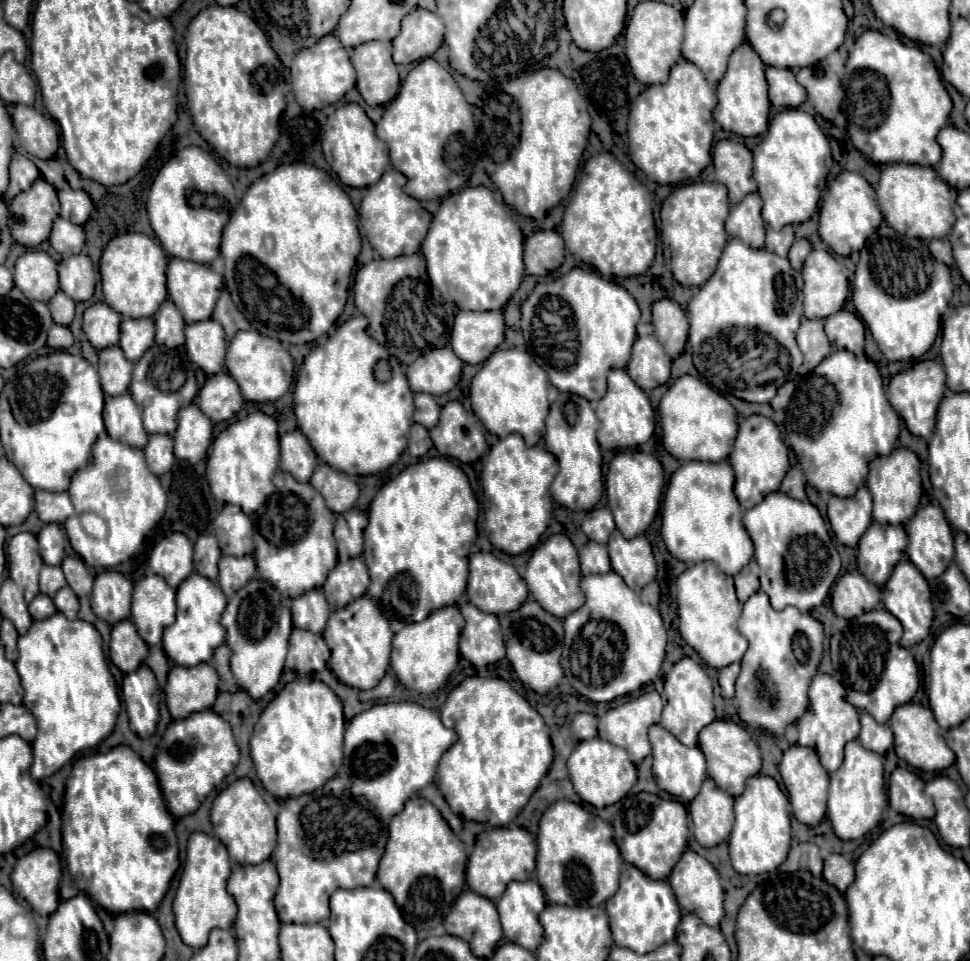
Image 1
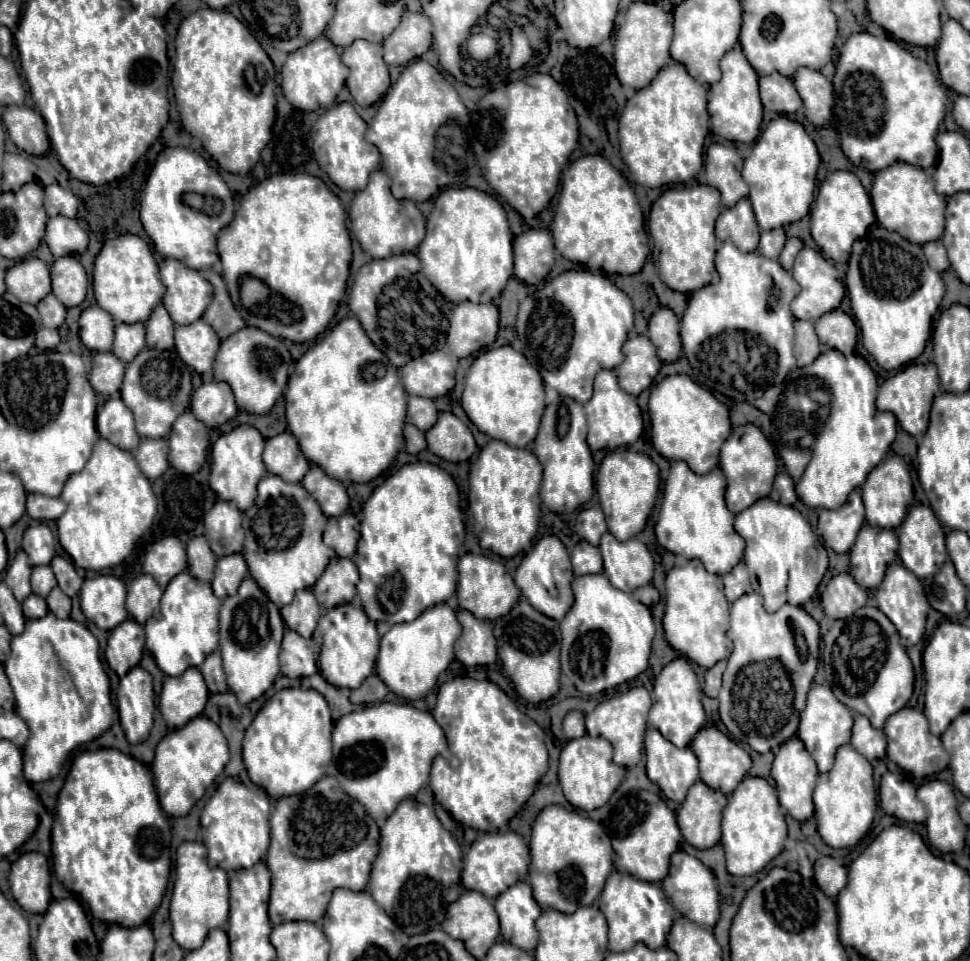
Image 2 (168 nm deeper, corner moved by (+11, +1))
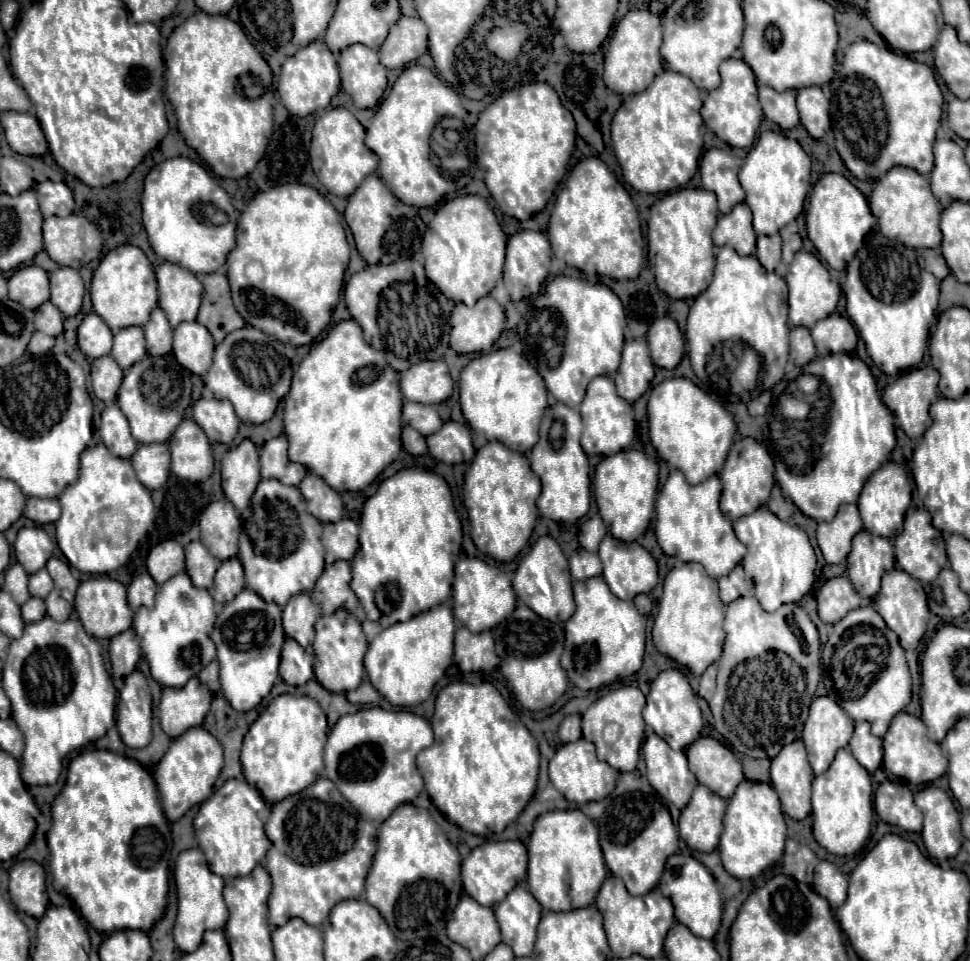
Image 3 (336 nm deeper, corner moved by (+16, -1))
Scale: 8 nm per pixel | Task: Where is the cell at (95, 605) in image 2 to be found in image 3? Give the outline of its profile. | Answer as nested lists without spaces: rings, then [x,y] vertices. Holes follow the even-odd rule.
[[[92,577],[88,581],[82,581],[74,600],[74,611],[78,613],[84,629],[102,639],[112,639],[116,633],[122,633],[124,629],[132,627],[134,611],[128,607],[126,601],[126,587],[120,581],[114,581],[110,577]]]

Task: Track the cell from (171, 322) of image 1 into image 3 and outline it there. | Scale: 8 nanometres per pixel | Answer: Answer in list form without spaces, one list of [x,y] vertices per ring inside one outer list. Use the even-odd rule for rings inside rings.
[[[160,307],[152,311],[150,321],[144,325],[144,333],[146,333],[146,349],[152,357],[168,355],[172,351],[172,327],[168,325],[168,319],[164,317]]]

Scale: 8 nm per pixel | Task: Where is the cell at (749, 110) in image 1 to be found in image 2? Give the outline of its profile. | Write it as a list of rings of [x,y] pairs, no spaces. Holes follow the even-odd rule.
[[[733,47],[721,59],[721,81],[711,85],[709,89],[709,117],[711,117],[711,131],[719,137],[735,143],[751,143],[759,135],[759,125],[763,121],[763,107],[759,99],[757,87],[757,73],[745,59],[741,47]]]

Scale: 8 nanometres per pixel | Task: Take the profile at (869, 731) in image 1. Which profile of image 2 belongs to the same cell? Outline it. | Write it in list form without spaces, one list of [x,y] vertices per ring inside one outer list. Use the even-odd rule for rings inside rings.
[[[857,715],[853,725],[853,735],[851,735],[851,745],[855,751],[861,751],[861,755],[865,755],[869,761],[875,761],[885,757],[887,739],[881,729],[871,727],[869,719],[865,719],[863,715]]]

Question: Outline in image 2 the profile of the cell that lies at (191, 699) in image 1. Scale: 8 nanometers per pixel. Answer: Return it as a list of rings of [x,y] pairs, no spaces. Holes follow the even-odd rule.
[[[189,667],[189,671],[177,677],[163,679],[159,709],[167,725],[171,729],[177,729],[203,713],[207,697],[209,691],[205,687],[203,675],[199,673],[199,669]]]

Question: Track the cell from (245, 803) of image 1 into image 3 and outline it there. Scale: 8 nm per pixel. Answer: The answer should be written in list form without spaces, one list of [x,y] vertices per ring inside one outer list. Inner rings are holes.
[[[236,779],[226,781],[200,805],[200,811],[194,817],[194,832],[210,869],[220,877],[248,875],[264,859],[272,845],[264,833],[264,819],[246,803]]]

